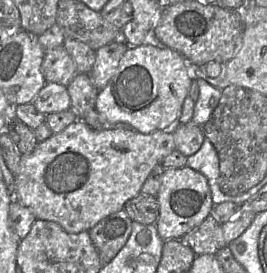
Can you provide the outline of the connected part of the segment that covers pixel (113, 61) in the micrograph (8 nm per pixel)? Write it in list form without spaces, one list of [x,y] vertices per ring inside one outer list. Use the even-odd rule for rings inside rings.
[[[121,32],[117,40],[96,50],[95,63],[89,75],[98,91],[102,90],[114,76],[127,49],[128,45]]]

